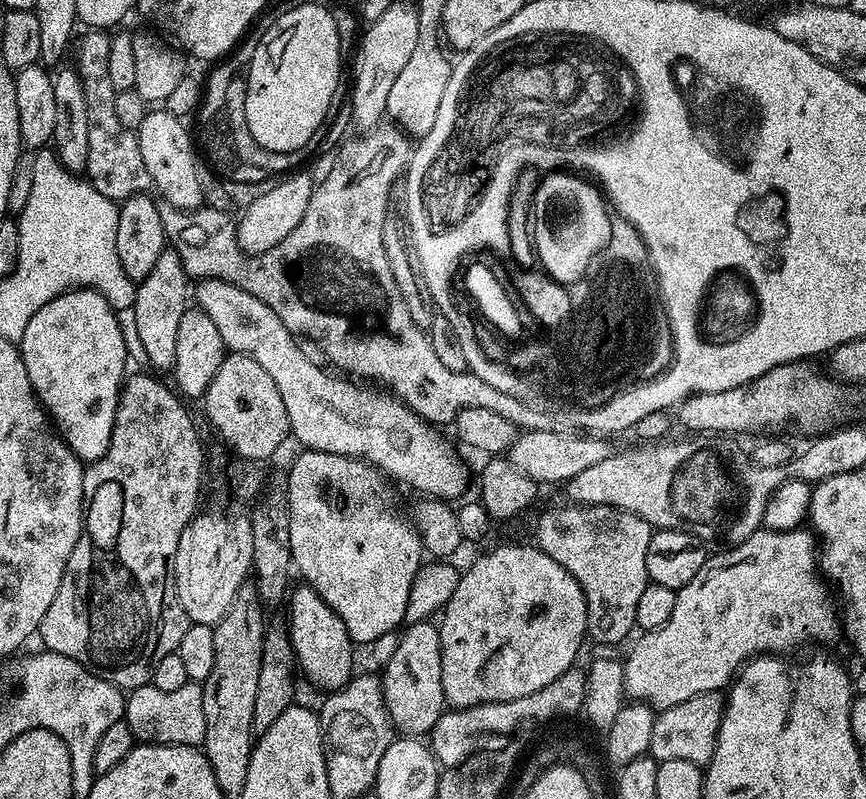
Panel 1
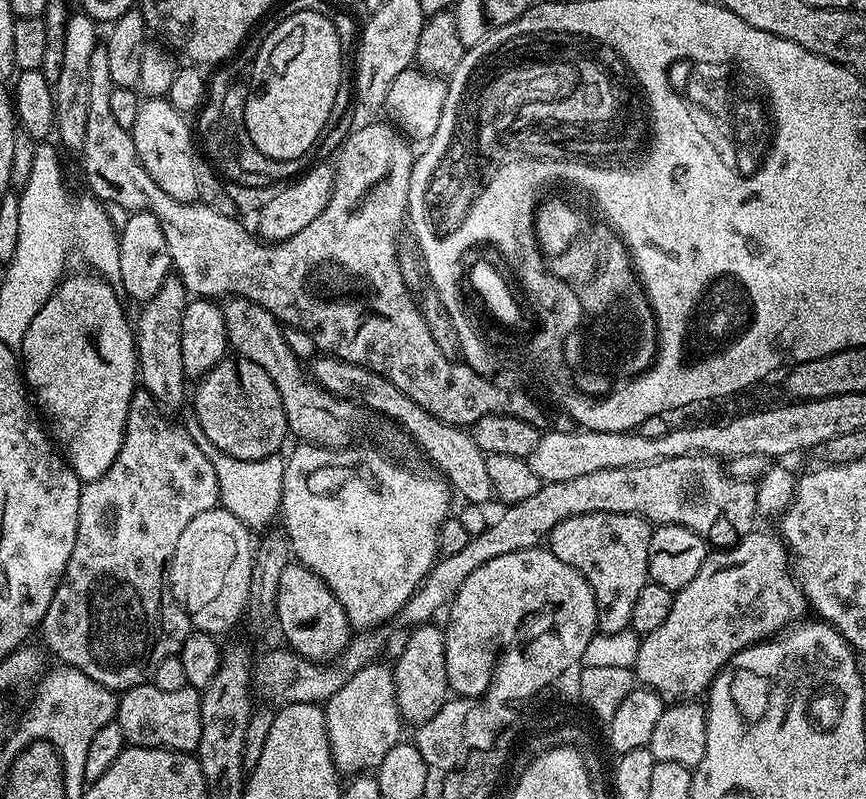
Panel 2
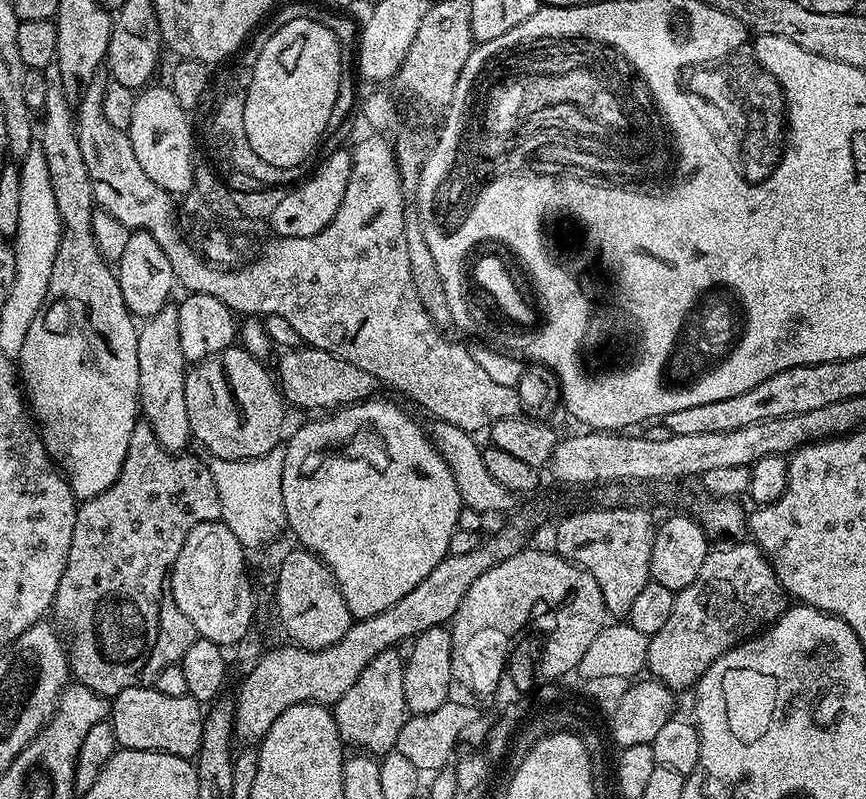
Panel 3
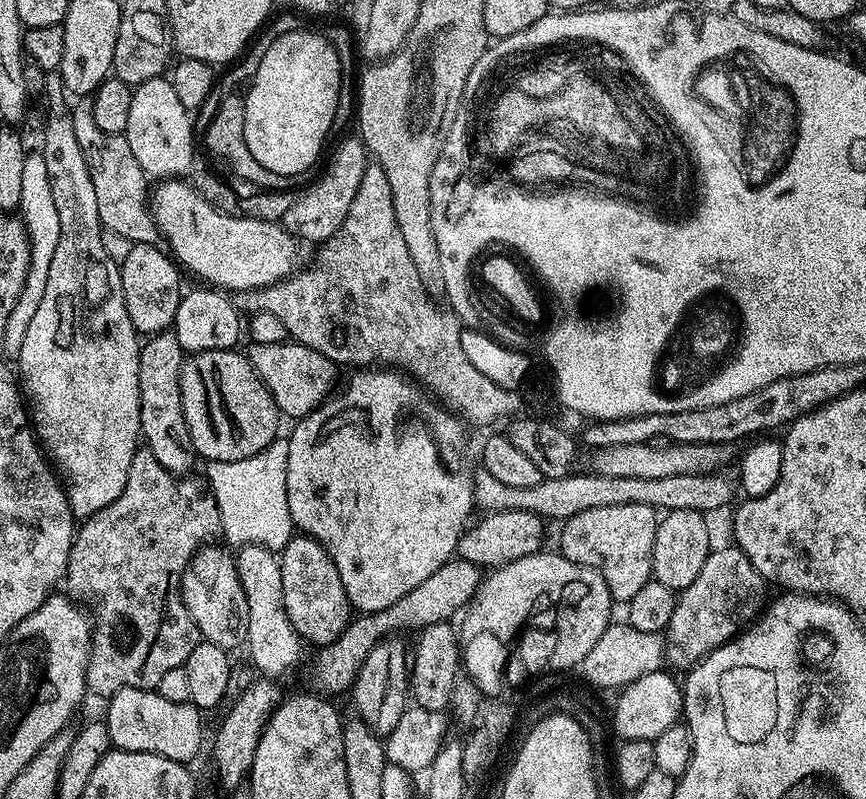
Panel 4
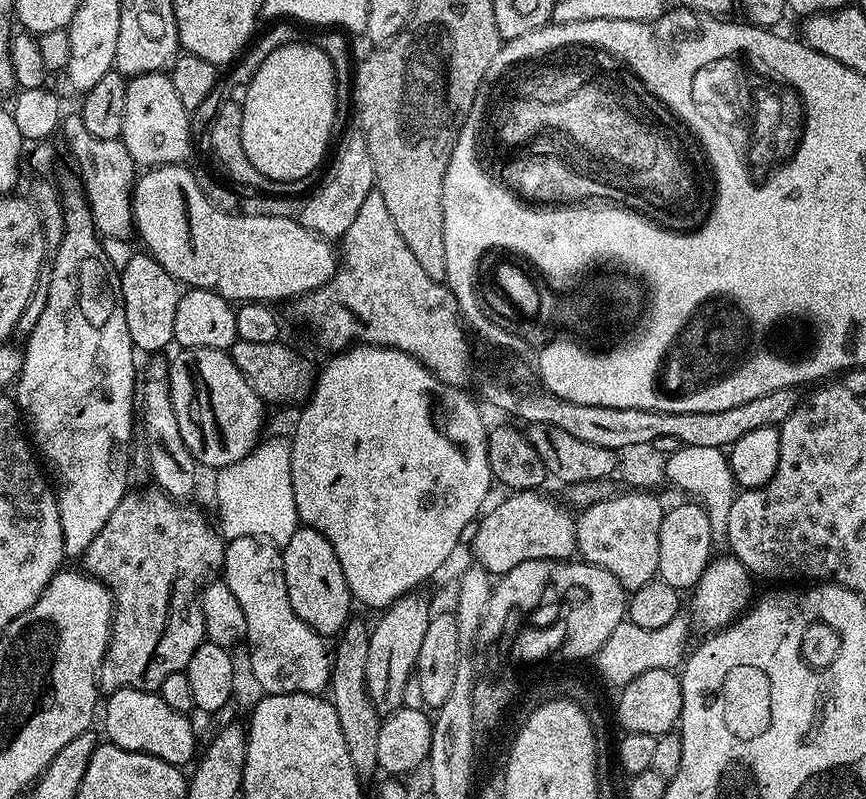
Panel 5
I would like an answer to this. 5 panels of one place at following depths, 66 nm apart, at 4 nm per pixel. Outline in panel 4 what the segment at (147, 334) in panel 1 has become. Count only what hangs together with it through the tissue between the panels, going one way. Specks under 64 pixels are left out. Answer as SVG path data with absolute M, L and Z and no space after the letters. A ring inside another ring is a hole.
M169 330L167 332L158 332L149 335L147 339L143 341L140 350L140 369L138 370L138 394L140 395L140 435L142 437L143 443L146 447L152 451L154 458L158 458L158 462L162 462L162 466L166 471L172 473L173 476L180 478L192 468L192 463L197 463L198 457L196 451L194 450L194 442L190 438L190 426L186 426L186 414L182 414L182 390L180 389L180 375L182 374L182 366L186 359L186 353L183 346L178 342L175 331Z

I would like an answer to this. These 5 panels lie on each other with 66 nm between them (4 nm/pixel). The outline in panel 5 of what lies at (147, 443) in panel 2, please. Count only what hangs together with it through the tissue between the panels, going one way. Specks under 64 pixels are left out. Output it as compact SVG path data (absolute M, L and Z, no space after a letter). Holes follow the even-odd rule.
M135 490L125 494L82 557L83 571L110 588L114 601L112 640L98 673L98 688L104 694L123 688L159 693L162 682L170 674L185 671L190 658L194 658L194 650L206 640L201 593L207 576L223 566L225 537L208 525L198 509L184 508L188 506L170 499L164 492L151 491L145 496L139 496Z

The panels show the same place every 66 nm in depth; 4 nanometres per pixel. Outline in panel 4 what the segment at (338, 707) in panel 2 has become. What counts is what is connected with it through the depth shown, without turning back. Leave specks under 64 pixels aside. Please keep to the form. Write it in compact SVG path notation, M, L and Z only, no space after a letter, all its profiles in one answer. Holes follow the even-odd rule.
M403 639L379 640L374 646L374 650L370 650L366 662L362 662L362 670L356 675L356 681L352 683L350 689L352 704L356 707L355 715L364 720L366 726L370 726L370 730L381 738L387 738L390 730L394 730L394 726L398 726L398 718L402 718L404 709L410 704L410 648L409 645L407 648L400 640Z

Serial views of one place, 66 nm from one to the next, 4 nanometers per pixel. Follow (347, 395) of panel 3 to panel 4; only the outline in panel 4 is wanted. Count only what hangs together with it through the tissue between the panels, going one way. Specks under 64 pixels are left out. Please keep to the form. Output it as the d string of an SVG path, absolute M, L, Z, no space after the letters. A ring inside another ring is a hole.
M295 342L276 345L253 343L250 348L247 349L246 355L248 361L252 363L252 369L258 374L266 390L270 390L277 408L285 417L309 416L318 405L333 395L337 387L338 365L330 358L318 354L318 350L310 350L310 346L302 346Z

